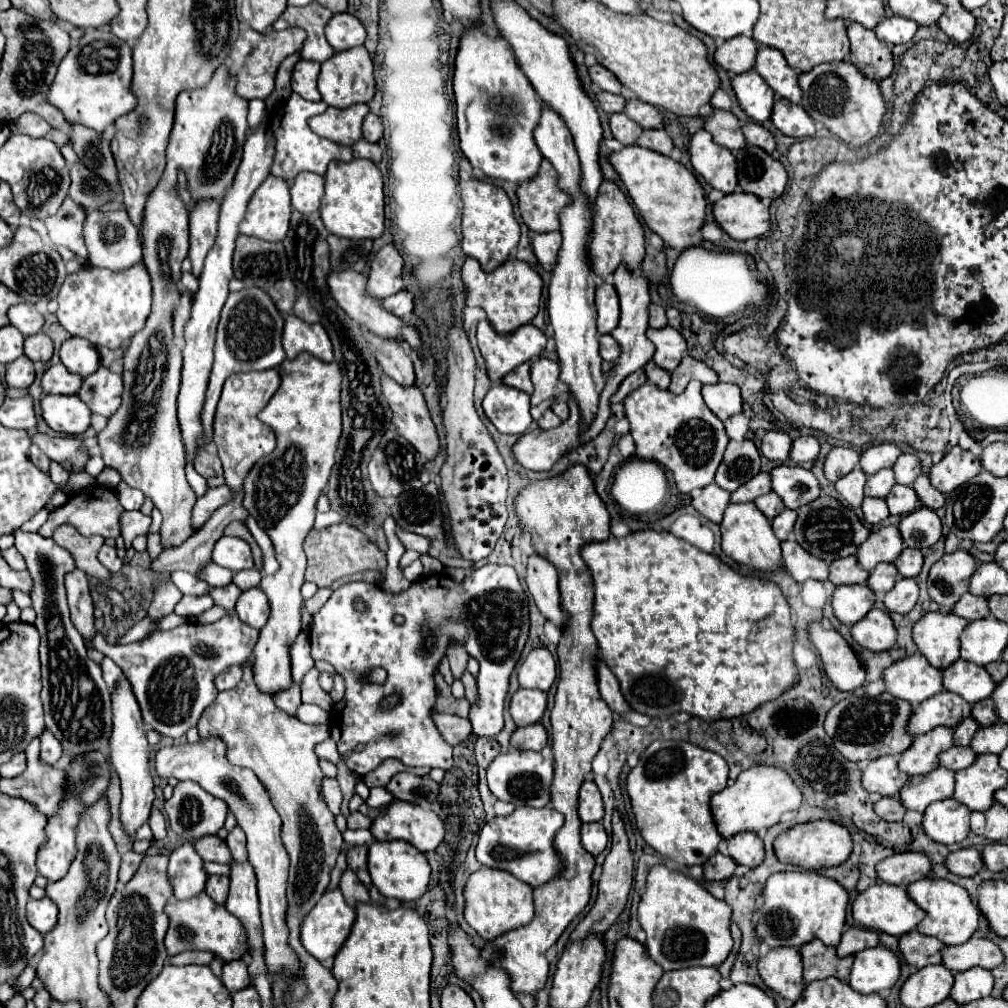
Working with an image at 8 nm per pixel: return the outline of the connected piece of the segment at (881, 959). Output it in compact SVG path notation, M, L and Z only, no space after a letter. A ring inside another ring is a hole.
M875 946L855 954L849 986L861 994L885 992L897 984L899 976L901 962L897 954L885 946Z

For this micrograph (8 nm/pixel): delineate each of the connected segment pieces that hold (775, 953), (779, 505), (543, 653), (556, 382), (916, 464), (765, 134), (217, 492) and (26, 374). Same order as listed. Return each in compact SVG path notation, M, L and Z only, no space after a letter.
M775 948L759 958L759 976L763 982L783 998L795 1002L805 990L803 962L795 948Z
M769 492L769 494L759 496L759 500L755 500L755 504L757 504L757 508L759 508L769 520L773 520L779 512L785 510L783 500L781 500L779 496L775 496L775 492Z
M533 648L519 666L519 684L523 688L549 690L557 678L557 664L547 648Z
M539 358L537 362L533 362L531 381L535 386L535 392L530 396L531 407L541 404L551 396L561 396L567 392L567 386L557 376L559 376L559 364L555 360Z
M901 454L893 466L895 480L905 486L913 486L915 478L921 474L921 460L915 454Z
M749 122L749 124L743 126L743 134L745 134L745 138L747 138L747 142L749 142L751 146L759 146L759 148L763 148L765 152L773 154L773 150L775 150L777 144L775 144L773 134L771 134L765 126L761 126L761 124L757 124L757 122Z
M223 484L223 486L217 486L217 488L209 488L197 502L195 502L195 508L193 508L193 526L195 530L199 530L203 526L203 522L207 522L207 518L223 504L231 502L235 496L235 492Z
M19 356L17 360L7 364L7 372L5 372L5 384L9 388L29 388L31 382L35 380L35 368L33 362L27 356Z

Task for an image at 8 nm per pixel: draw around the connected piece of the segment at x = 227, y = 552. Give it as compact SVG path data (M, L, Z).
M221 536L215 544L213 550L213 562L219 566L225 566L233 572L245 570L245 568L253 568L253 556L251 556L251 548L245 540L241 538L229 538L229 536Z

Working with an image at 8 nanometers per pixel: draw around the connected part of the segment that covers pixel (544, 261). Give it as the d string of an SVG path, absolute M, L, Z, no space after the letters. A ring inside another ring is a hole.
M547 232L547 234L537 234L533 240L533 252L539 258L539 264L547 270L553 272L557 264L557 256L561 250L561 234L559 232Z

